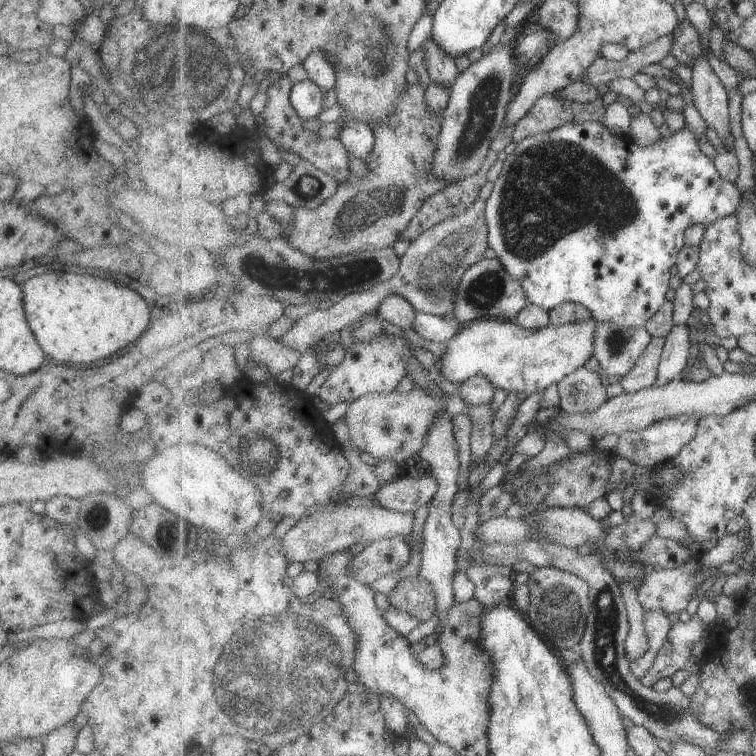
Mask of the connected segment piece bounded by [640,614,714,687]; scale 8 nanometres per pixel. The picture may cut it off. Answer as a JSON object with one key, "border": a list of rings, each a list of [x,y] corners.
{"border":[[[697,614],[686,623],[677,622],[669,631],[668,639],[658,652],[657,658],[640,681],[648,687],[653,686],[665,676],[675,674],[685,666],[685,662],[691,658],[695,643],[703,637],[714,626],[705,624]]]}

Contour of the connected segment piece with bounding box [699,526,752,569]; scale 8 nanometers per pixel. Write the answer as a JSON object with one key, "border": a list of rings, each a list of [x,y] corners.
{"border":[[[750,529],[739,531],[735,535],[725,535],[710,551],[700,552],[700,564],[705,569],[717,569],[725,562],[731,562],[737,554],[741,554],[748,548],[752,548]]]}

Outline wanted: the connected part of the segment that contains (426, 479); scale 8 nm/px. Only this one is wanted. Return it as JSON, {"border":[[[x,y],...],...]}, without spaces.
{"border":[[[402,476],[392,482],[383,484],[373,493],[377,506],[393,509],[397,512],[415,512],[419,506],[429,506],[439,483],[435,476]]]}

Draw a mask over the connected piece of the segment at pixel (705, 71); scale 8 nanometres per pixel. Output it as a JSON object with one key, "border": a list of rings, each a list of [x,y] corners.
{"border":[[[697,57],[691,65],[692,102],[707,127],[713,129],[721,143],[731,132],[730,98],[708,57]]]}

